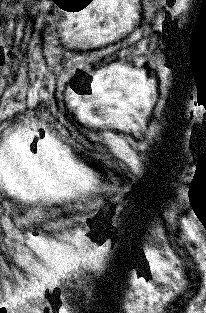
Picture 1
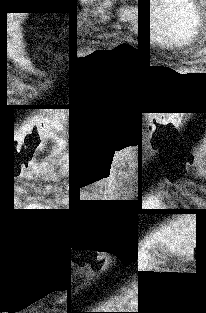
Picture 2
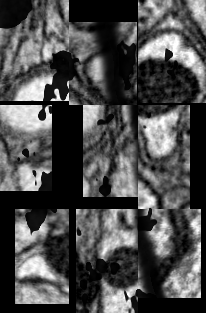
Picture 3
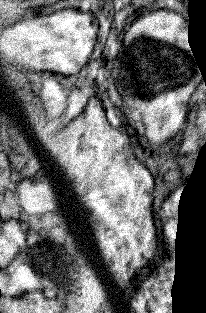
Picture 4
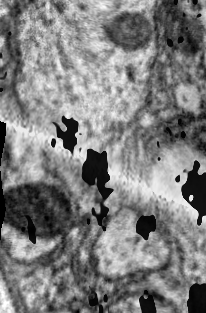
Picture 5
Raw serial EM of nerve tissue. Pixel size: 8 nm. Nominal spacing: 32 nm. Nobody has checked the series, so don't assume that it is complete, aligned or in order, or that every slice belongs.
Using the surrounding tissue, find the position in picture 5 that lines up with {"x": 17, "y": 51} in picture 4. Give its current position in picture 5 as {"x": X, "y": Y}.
{"x": 155, "y": 244}

